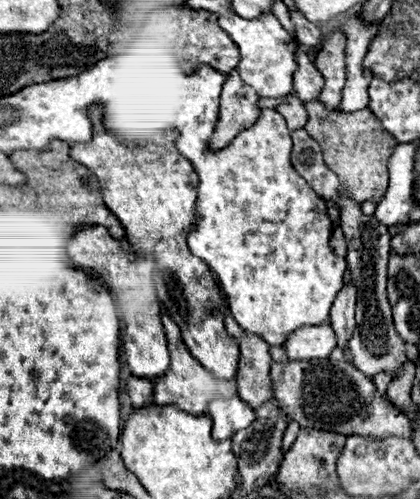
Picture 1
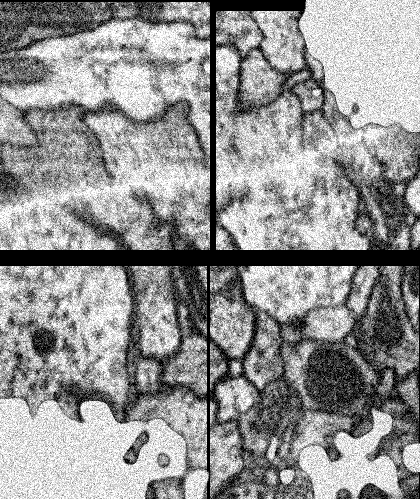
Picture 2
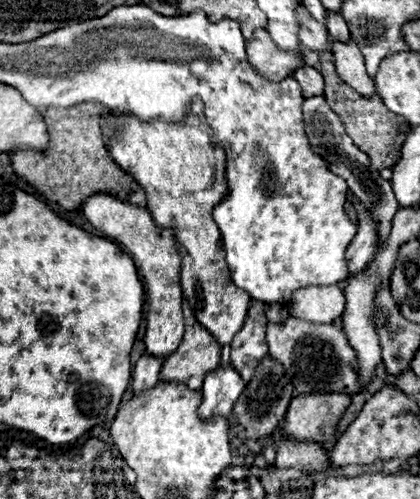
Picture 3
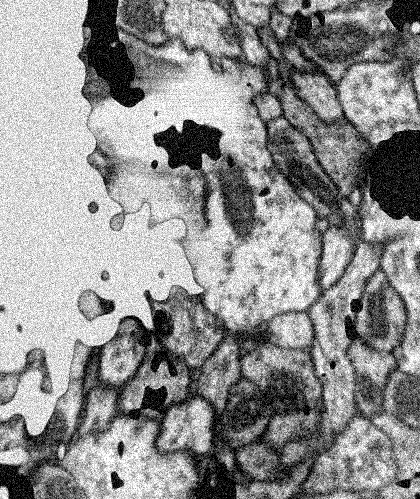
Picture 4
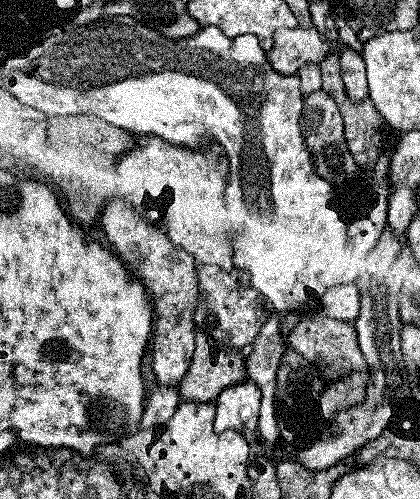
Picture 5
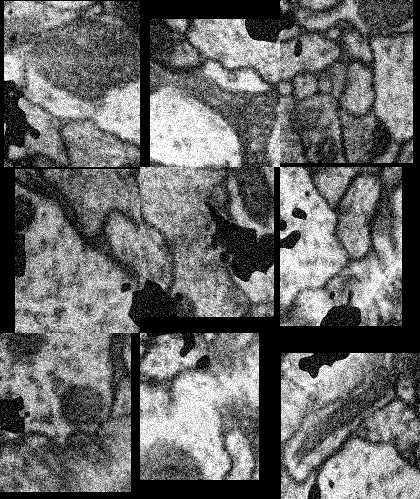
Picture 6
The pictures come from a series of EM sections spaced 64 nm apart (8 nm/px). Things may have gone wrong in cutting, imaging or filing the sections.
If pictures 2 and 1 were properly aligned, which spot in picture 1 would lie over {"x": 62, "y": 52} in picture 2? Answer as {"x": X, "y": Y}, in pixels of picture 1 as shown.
{"x": 51, "y": 95}

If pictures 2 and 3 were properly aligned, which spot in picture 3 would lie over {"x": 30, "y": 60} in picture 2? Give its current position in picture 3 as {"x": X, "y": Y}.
{"x": 45, "y": 51}

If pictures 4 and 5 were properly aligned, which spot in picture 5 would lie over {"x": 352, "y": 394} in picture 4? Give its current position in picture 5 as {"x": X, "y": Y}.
{"x": 399, "y": 370}

